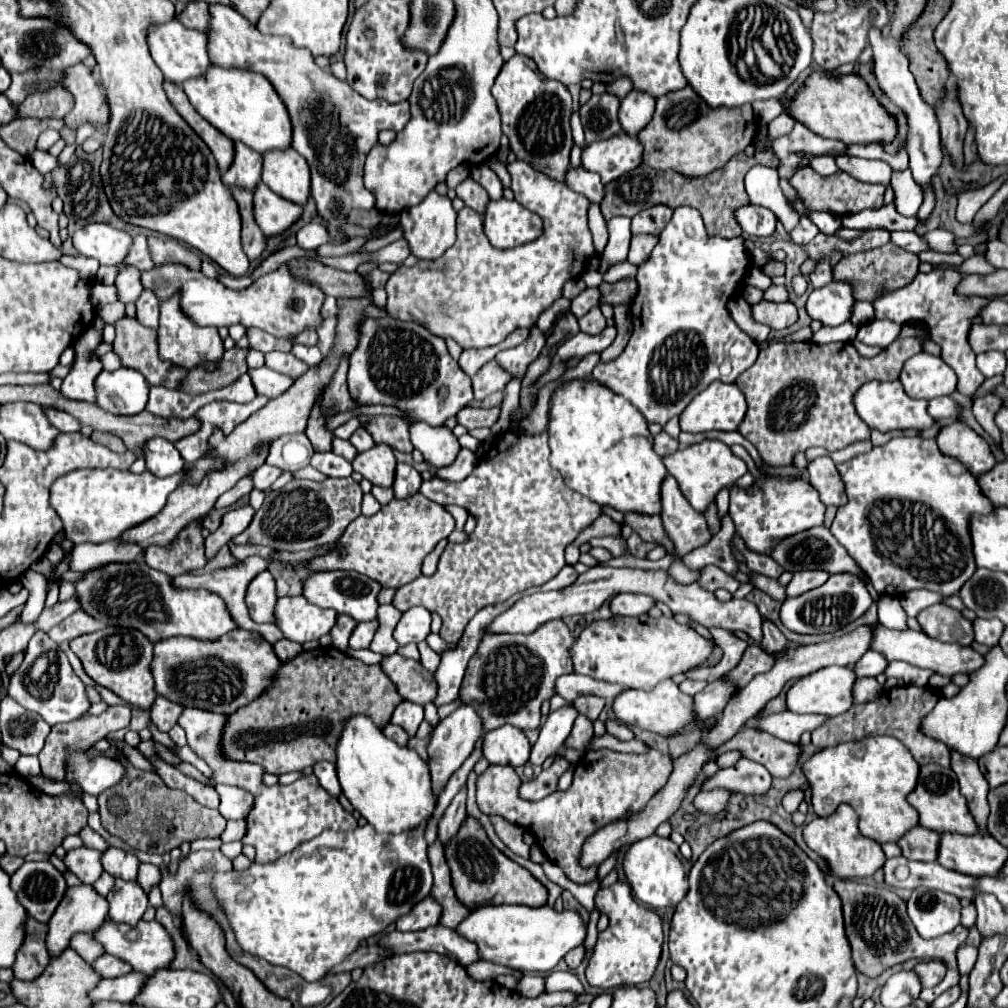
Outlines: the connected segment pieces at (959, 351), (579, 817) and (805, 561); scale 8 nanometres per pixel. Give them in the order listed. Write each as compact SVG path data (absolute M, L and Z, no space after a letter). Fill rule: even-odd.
M934 268L930 274L920 274L908 286L898 290L884 290L874 302L874 316L878 320L886 318L896 324L918 322L928 328L934 342L940 346L940 358L956 372L958 386L956 390L964 396L972 396L980 384L984 382L982 372L976 368L974 350L968 344L968 334L974 324L974 318L980 316L980 310L990 302L990 298L982 296L962 296L956 294L956 286L960 284L962 274L956 270L940 270ZM938 276L938 278L936 278Z
M650 748L646 754L616 754L610 750L584 754L574 770L572 786L566 792L554 792L540 802L524 802L518 796L520 780L516 780L518 774L512 766L490 766L478 776L478 806L484 814L502 816L532 832L552 864L560 866L572 882L586 884L596 880L596 870L584 870L578 864L582 842L592 836L596 828L640 812L666 784L672 762L670 754L662 754L656 748Z
M818 526L818 528L812 528L812 530L806 530L804 534L796 534L792 538L786 538L786 542L782 542L780 546L776 546L776 550L772 552L772 558L784 566L788 572L800 572L800 570L828 570L830 574L854 574L858 576L866 586L868 586L868 592L872 596L874 602L880 600L880 594L872 588L870 580L866 578L866 574L860 570L860 566L856 562L852 562L852 558L848 556L848 552L832 538L832 532L824 526Z

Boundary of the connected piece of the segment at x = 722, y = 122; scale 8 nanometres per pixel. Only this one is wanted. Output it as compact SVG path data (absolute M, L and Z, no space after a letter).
M686 86L684 90L666 94L656 100L654 118L638 132L638 140L644 146L642 162L656 170L674 170L682 176L702 178L714 170L724 168L724 164L752 142L758 130L758 118L752 112L752 106L740 108L710 108L704 100Z

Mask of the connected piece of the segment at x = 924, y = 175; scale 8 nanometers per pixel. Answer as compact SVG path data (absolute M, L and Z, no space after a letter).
M874 28L874 30L870 30L870 46L874 50L874 72L876 72L880 90L896 104L896 108L906 116L906 122L908 122L906 152L910 156L910 170L912 170L914 182L924 192L924 202L922 202L916 218L920 222L924 222L930 218L934 204L936 204L936 196L932 190L932 178L936 176L936 172L942 164L942 156L944 156L942 146L940 146L940 124L938 124L934 110L930 106L924 106L924 100L920 98L920 90L912 78L912 72L908 70L908 58L904 58L904 52L900 50L900 42L894 38L882 38L880 30Z

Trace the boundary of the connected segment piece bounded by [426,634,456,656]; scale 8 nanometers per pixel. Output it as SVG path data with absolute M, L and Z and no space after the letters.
M430 634L428 638L426 638L426 642L428 642L428 646L436 652L436 654L444 654L444 652L448 652L448 650L454 650L456 648L456 644L448 644L448 642L444 642L438 634Z

